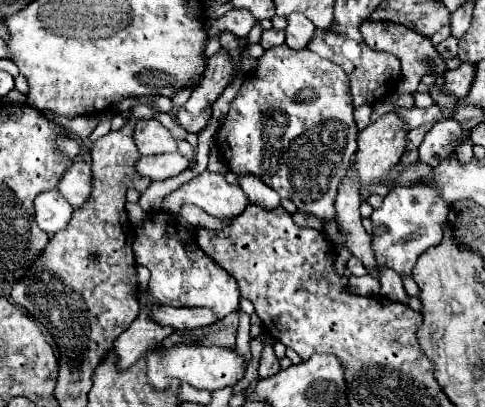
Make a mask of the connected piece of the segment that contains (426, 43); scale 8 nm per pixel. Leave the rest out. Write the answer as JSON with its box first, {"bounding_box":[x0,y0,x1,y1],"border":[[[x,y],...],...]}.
{"bounding_box":[361,22,447,94],"border":[[[365,22],[361,26],[361,34],[365,38],[365,42],[373,48],[373,50],[383,50],[383,52],[391,52],[395,54],[399,60],[401,60],[401,78],[399,78],[399,84],[397,84],[397,92],[399,94],[415,94],[417,90],[417,84],[419,84],[419,78],[425,76],[425,74],[431,74],[431,76],[443,76],[447,72],[447,66],[445,66],[445,60],[437,54],[435,46],[431,44],[429,38],[405,28],[405,26],[399,26],[399,24],[391,24],[391,22]]]}

